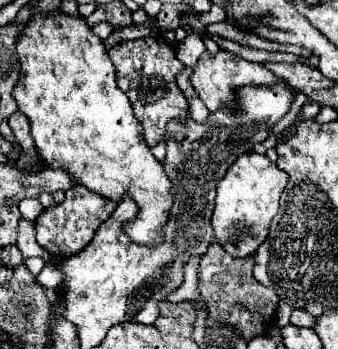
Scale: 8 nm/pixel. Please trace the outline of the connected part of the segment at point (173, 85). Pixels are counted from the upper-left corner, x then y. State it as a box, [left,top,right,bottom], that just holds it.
[110,37,188,147]

